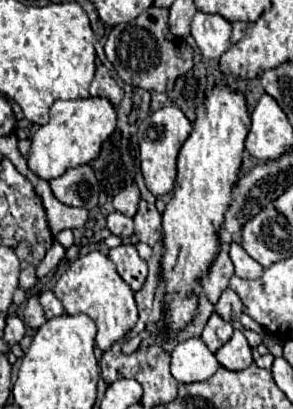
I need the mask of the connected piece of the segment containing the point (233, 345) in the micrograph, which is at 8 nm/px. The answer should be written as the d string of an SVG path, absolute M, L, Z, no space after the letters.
M235 330L231 340L215 356L217 356L219 364L225 366L227 370L243 370L253 364L251 346L241 330Z

